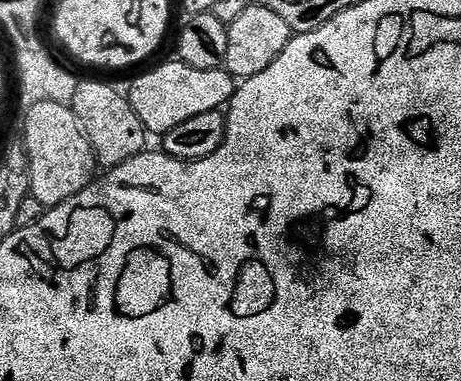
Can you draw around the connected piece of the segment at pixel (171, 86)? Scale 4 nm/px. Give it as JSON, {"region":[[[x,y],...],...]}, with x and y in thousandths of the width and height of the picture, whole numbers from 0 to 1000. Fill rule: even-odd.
{"region":[[[377,155],[362,171],[343,171],[336,181],[304,194],[293,207],[282,244],[278,241],[278,262],[291,286],[297,325],[308,325],[325,349],[349,354],[373,344],[373,333],[390,333],[390,323],[419,312],[425,302],[443,302],[443,291],[469,291],[497,278],[510,231],[512,207],[490,189],[488,178],[427,181],[401,171],[393,155]],[[384,255],[395,273],[388,286],[360,276],[360,265],[377,265]]]}

